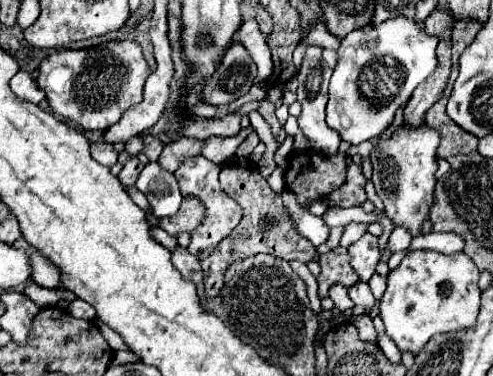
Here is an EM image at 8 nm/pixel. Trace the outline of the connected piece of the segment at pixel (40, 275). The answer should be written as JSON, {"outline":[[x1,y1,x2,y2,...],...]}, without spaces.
{"outline":[[37,251,31,255,31,265,33,265,33,281,41,287,47,289,65,289,61,281,61,271,43,255]]}

